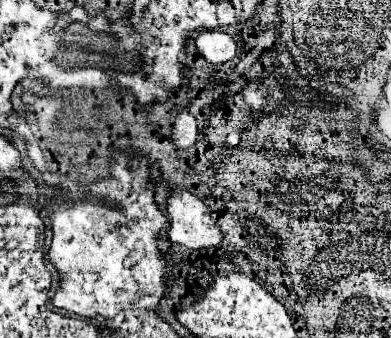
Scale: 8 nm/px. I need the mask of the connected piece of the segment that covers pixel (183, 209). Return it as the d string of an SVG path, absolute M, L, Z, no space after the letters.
M178 191L168 199L168 239L184 247L218 247L222 233L210 217L210 209L192 193Z

